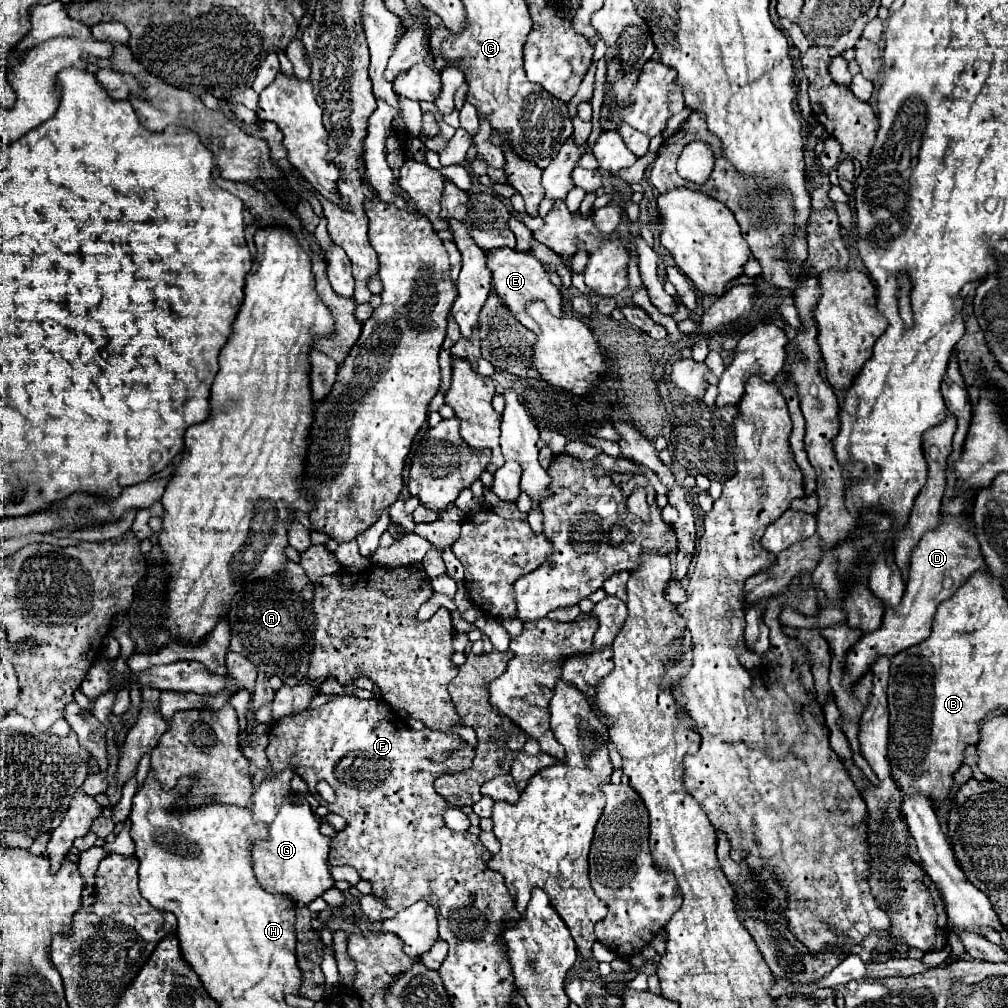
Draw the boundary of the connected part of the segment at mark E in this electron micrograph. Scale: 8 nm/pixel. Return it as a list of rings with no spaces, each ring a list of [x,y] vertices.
[[[494,248],[486,252],[486,262],[492,276],[492,290],[496,292],[496,296],[502,300],[502,304],[506,304],[512,312],[512,316],[526,326],[532,332],[538,332],[538,324],[524,312],[524,306],[528,300],[544,300],[548,310],[554,316],[562,316],[562,296],[560,290],[550,282],[542,262],[538,258],[534,258],[530,252],[516,252],[510,248]]]

